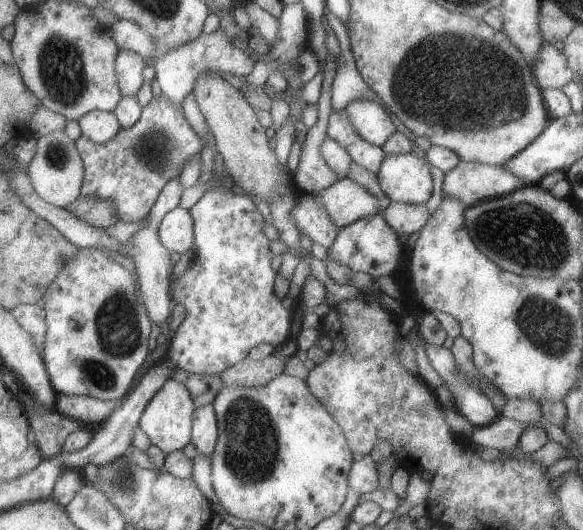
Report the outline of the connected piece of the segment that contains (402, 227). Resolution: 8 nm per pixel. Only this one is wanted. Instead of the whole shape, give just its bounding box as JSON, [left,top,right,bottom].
[382,202,429,234]

